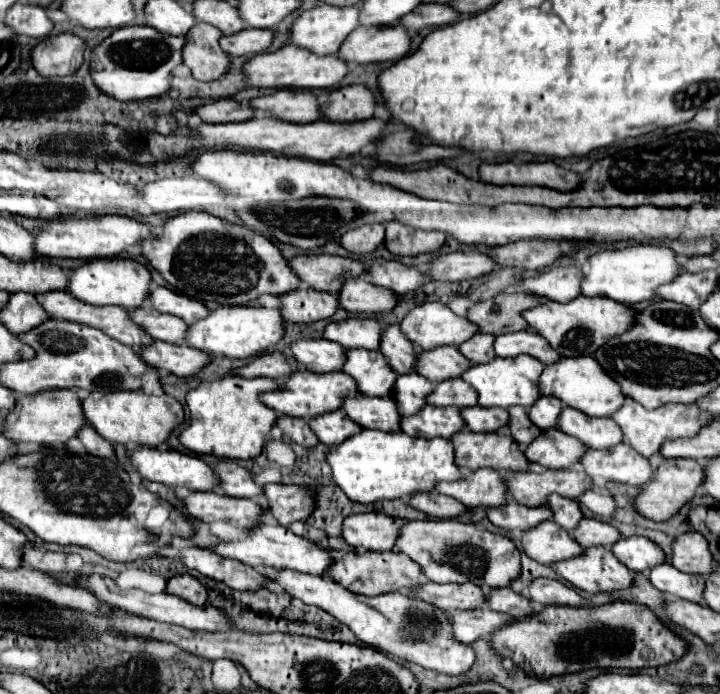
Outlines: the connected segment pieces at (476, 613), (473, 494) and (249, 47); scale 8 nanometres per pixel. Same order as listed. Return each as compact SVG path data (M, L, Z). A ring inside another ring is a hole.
M476 608L476 610L454 610L448 614L452 634L456 640L470 644L478 638L488 636L492 628L500 628L504 620L512 620L510 616L500 616L500 612L492 612L490 608Z
M478 468L454 482L438 482L436 492L456 498L464 506L494 508L506 502L502 476L492 468Z
M246 28L236 36L222 36L222 48L230 56L256 56L268 52L274 40L274 30Z

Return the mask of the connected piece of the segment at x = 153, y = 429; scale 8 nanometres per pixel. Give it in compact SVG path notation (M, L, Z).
M140 390L136 392L108 392L102 394L100 400L94 400L90 394L86 400L82 400L86 422L106 440L118 442L118 444L142 444L142 446L158 446L168 440L174 426L178 426L184 420L184 410L178 400L174 400L168 394L162 396L148 396Z

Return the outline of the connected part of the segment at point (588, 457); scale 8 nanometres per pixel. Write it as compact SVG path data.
M624 442L608 450L586 450L580 458L580 466L592 480L612 480L642 486L652 478L648 458L640 456L634 448L628 448Z

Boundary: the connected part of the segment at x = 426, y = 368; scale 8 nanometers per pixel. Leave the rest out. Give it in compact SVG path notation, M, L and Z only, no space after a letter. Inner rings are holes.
M440 346L434 350L418 352L412 370L436 384L444 378L448 380L452 376L460 376L460 372L464 372L468 366L470 362L464 360L464 356L460 356L454 346Z

